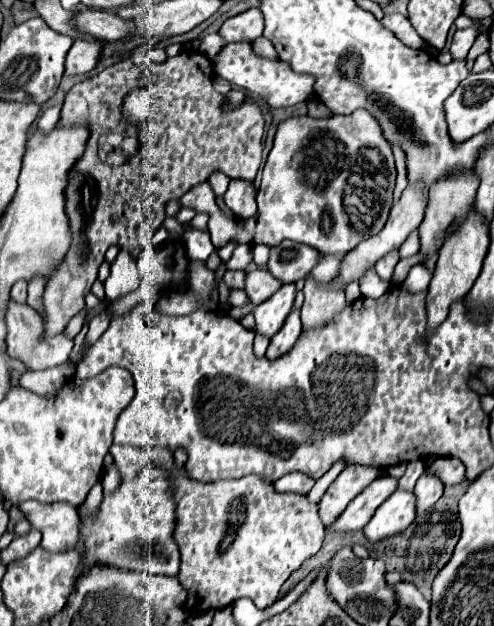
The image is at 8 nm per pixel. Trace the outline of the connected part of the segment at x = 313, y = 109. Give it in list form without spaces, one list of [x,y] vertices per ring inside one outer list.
[[[307,100],[307,114],[311,116],[311,118],[323,118],[323,116],[331,116],[331,112],[329,112],[329,108],[325,106],[325,104],[319,104],[317,100]]]

